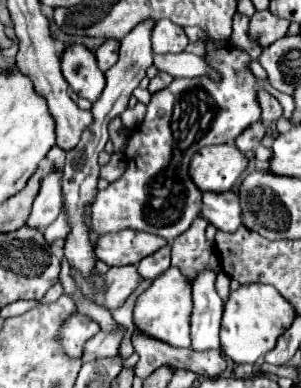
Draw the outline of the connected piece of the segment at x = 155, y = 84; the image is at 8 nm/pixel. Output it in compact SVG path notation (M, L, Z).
M158 72L158 74L150 80L148 90L150 90L150 94L154 94L154 92L158 92L158 90L166 88L170 82L172 82L172 76L170 76L170 74L166 74L166 72Z

